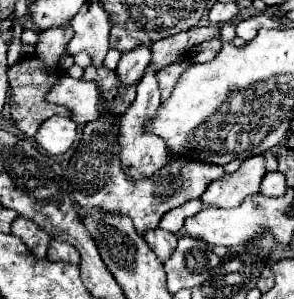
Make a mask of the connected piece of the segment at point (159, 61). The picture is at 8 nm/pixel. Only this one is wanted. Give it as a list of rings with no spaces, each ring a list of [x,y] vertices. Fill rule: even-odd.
[[[191,28],[189,32],[183,32],[183,34],[177,34],[177,36],[171,36],[171,38],[165,38],[157,44],[151,46],[151,52],[153,52],[153,58],[151,58],[151,68],[155,72],[159,72],[161,68],[181,60],[185,54],[189,54],[189,50],[197,44],[201,44],[203,40],[209,40],[209,38],[215,38],[219,36],[219,30],[217,28]]]

